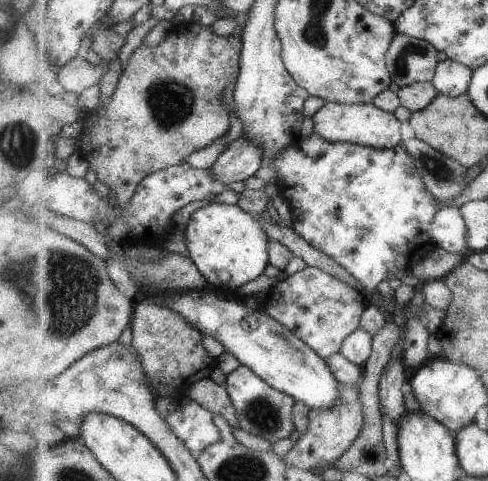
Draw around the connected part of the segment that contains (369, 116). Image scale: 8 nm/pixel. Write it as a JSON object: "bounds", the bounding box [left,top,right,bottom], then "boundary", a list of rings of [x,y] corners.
{"bounds":[312,102,401,149],"boundary":[[[326,102],[312,117],[313,131],[325,137],[327,141],[347,141],[357,145],[367,145],[375,149],[391,149],[401,144],[401,121],[391,111],[379,109],[373,103],[337,103]]]}

